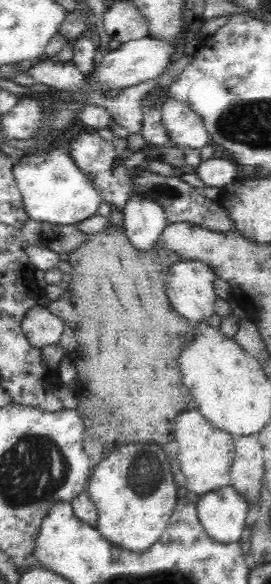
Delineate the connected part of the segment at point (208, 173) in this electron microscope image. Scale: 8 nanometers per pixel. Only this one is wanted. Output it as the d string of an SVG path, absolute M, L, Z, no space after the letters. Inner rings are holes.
M211 157L199 163L196 174L206 187L223 189L238 180L239 170L236 163L229 159Z

